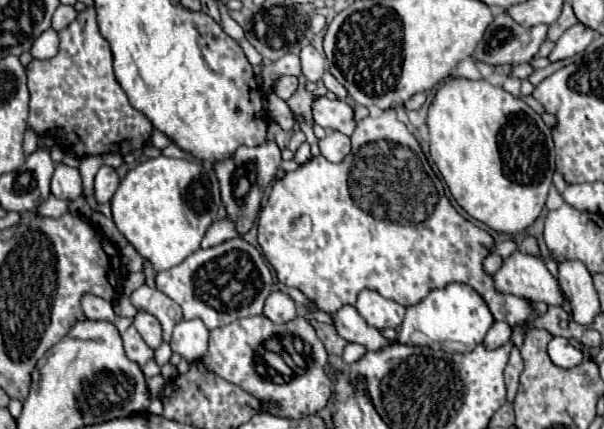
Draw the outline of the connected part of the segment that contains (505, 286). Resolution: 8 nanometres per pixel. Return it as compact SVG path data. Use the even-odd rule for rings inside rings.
M514 252L504 260L504 266L494 274L496 288L504 294L514 294L532 302L546 302L550 306L564 304L564 292L558 280L548 272L540 258Z

